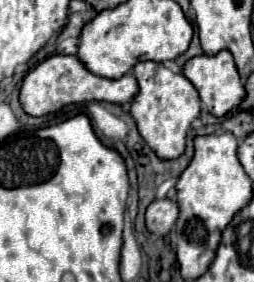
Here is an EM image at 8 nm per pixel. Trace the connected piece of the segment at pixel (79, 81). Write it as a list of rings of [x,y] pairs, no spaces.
[[[53,54],[25,76],[19,100],[27,114],[45,116],[49,112],[61,110],[67,104],[81,104],[81,102],[91,102],[91,100],[125,104],[125,102],[131,102],[137,96],[137,92],[139,92],[139,84],[131,72],[119,80],[109,80],[109,78],[91,74],[77,56]]]

